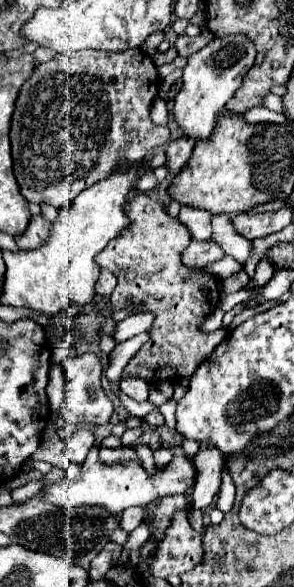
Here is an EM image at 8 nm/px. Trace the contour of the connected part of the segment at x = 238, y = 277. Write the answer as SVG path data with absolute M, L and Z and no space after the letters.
M241 269L239 273L235 273L227 279L221 279L221 289L223 289L223 293L235 293L235 291L247 287L247 283L249 283L249 275Z

